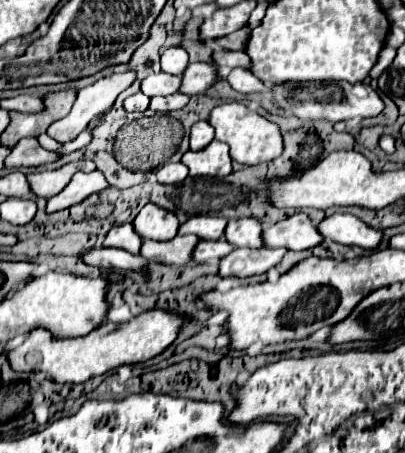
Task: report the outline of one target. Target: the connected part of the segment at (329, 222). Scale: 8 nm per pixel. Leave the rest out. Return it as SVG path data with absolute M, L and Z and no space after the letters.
M352 214L328 216L318 224L318 228L320 228L320 234L328 240L334 240L346 246L362 246L368 250L376 250L384 238L382 230L370 228L368 224L364 224Z

